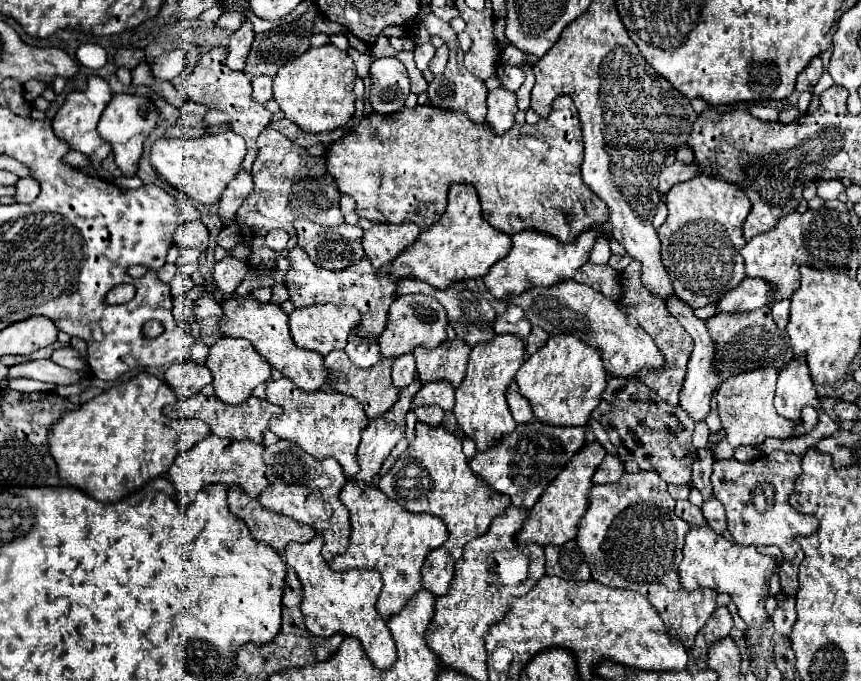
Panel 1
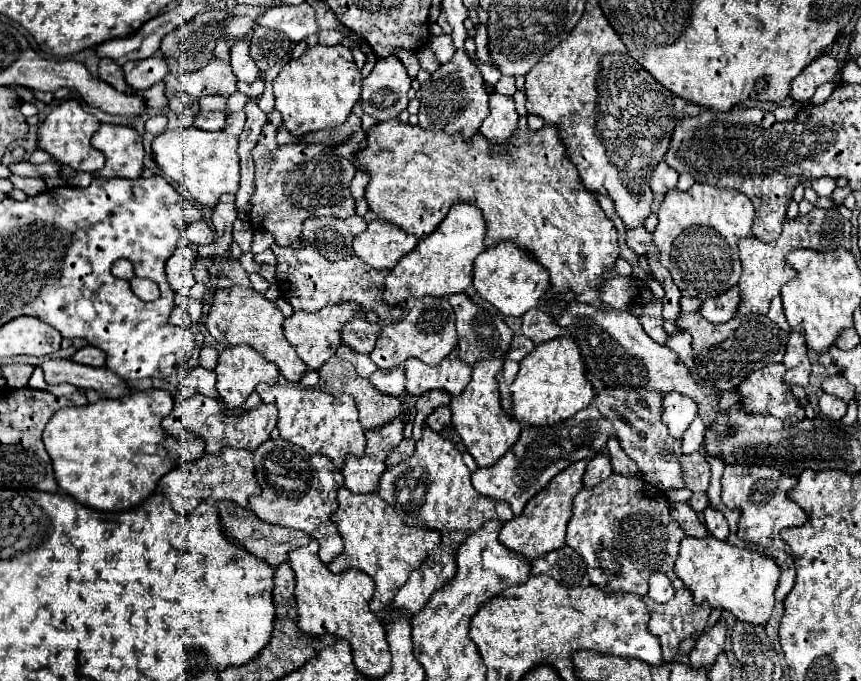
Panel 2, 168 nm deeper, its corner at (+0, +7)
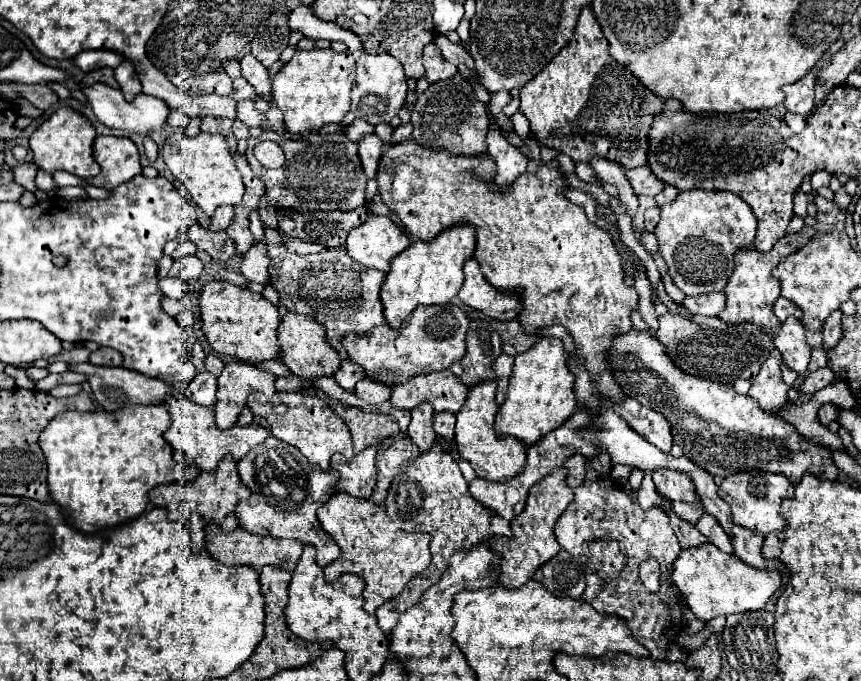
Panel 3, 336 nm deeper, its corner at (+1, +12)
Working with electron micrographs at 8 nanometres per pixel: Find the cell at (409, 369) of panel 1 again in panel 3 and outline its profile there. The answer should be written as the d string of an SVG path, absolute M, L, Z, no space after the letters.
M363 378L359 380L359 384L355 386L355 396L365 400L367 404L371 406L377 406L381 402L385 402L389 396L391 396L391 388L385 386L385 384L379 384L375 380L369 380L369 378Z

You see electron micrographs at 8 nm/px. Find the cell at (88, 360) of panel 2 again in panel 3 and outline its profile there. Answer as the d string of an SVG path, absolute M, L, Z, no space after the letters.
M99 348L97 352L91 354L89 362L95 366L121 366L123 356L111 348Z

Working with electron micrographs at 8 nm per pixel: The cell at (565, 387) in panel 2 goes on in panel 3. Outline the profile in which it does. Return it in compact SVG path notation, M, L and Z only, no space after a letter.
M545 336L531 350L517 354L507 398L495 418L497 436L513 436L521 440L521 444L531 446L539 436L559 428L559 424L567 422L577 410L573 382L575 378L567 368L567 354L561 340Z

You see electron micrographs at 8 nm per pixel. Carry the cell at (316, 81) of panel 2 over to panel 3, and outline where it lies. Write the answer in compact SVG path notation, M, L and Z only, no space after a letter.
M331 48L297 50L293 58L273 78L273 102L283 112L285 128L291 134L317 130L325 124L339 124L351 104L351 86L355 80L355 56L351 52L333 52Z

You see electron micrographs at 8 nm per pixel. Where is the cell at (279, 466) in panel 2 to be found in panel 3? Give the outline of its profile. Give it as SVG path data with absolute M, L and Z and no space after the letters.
M269 436L263 444L255 446L243 460L237 464L241 482L251 490L251 498L237 506L237 522L239 528L259 534L259 536L273 536L273 538L291 538L303 544L313 544L317 550L317 564L325 568L329 562L337 560L341 554L339 546L333 538L321 528L315 512L323 506L333 494L333 476L325 474L321 468L311 466L305 456Z

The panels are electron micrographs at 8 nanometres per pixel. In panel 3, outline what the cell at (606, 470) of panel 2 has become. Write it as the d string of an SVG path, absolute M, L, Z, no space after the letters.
M583 454L569 456L563 466L567 468L567 486L577 488L579 484L583 484L585 472L587 472L587 458Z

